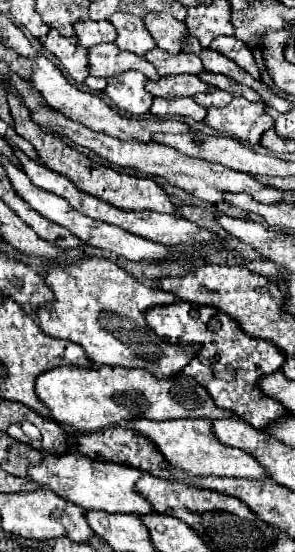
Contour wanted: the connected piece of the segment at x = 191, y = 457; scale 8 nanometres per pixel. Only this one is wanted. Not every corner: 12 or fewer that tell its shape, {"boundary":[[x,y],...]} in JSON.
{"boundary":[[133,419],[133,429],[189,475],[267,479],[223,447],[211,419]]}

